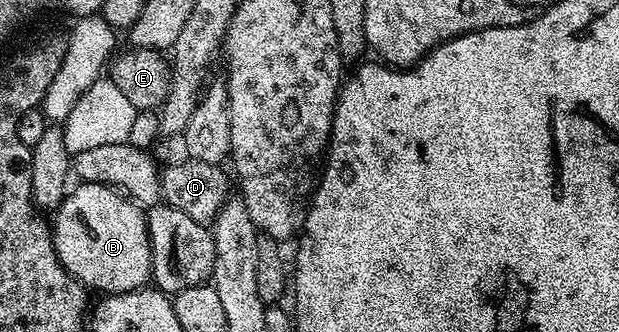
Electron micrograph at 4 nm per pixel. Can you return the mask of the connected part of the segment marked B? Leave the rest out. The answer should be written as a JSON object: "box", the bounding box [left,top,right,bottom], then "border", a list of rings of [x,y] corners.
{"box":[53,183,152,294],"border":[[[79,183],[77,187],[65,193],[53,213],[54,249],[62,267],[87,289],[99,288],[102,294],[147,287],[152,276],[152,250],[146,212],[109,184]]]}

